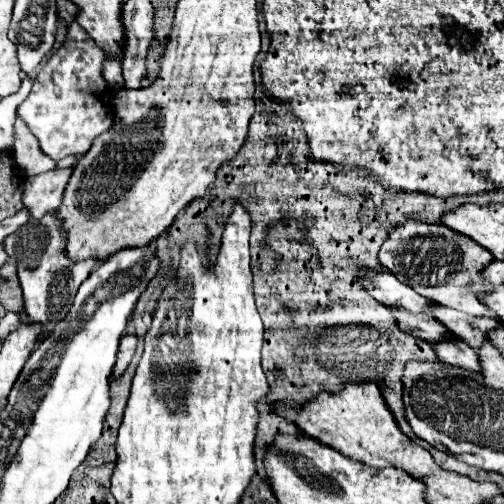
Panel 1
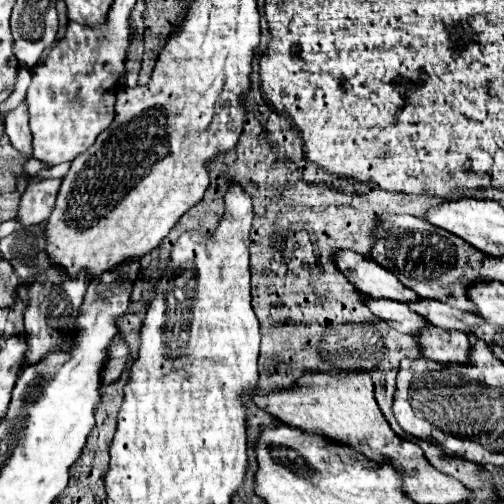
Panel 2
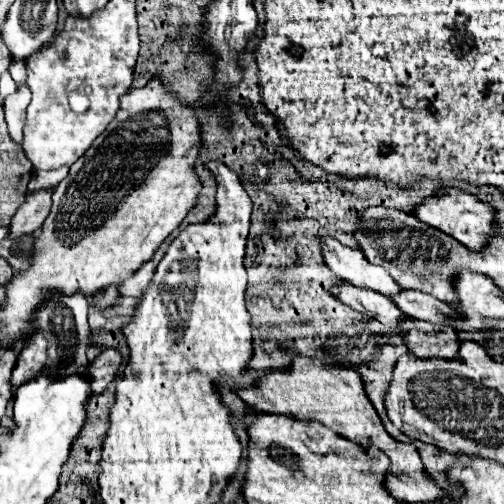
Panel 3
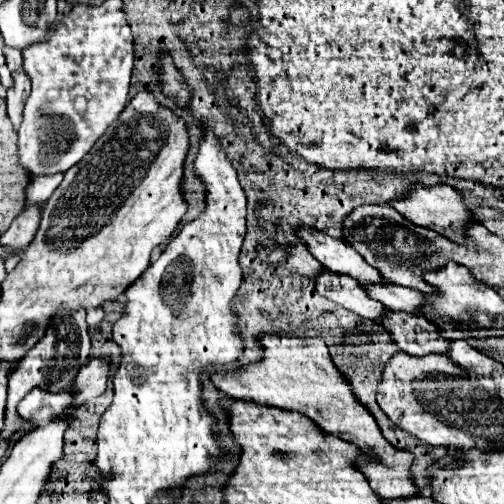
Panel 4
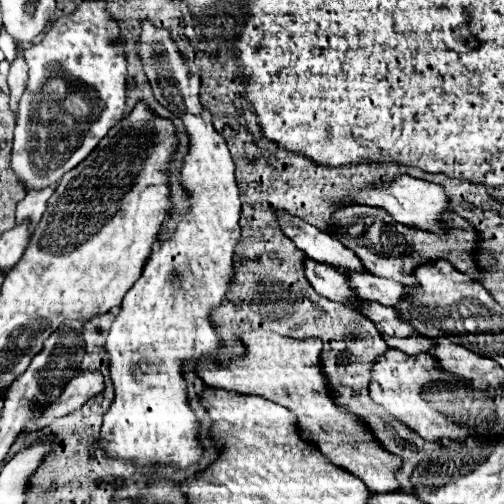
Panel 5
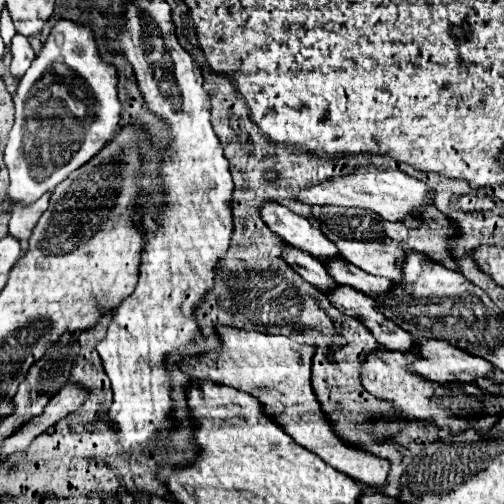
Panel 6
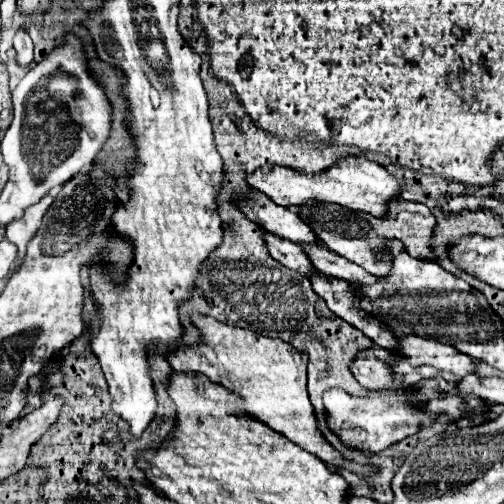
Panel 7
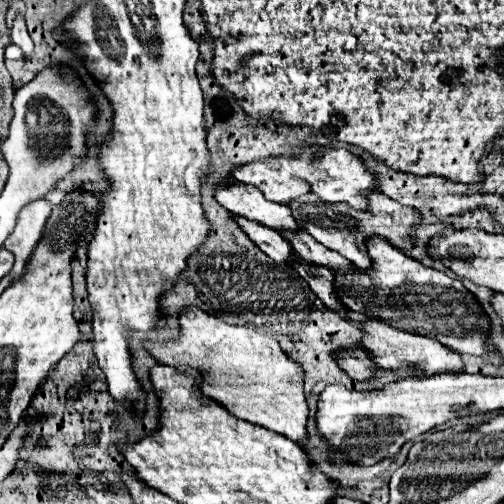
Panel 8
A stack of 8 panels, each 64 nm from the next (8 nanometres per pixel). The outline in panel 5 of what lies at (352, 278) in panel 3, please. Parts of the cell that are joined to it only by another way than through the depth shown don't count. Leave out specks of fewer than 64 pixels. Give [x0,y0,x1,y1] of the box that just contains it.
[278,212,368,274]

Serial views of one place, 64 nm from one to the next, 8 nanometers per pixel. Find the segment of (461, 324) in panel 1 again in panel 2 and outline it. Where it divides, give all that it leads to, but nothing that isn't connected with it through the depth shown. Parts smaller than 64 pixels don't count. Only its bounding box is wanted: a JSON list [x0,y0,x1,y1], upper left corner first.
[410,300,484,336]

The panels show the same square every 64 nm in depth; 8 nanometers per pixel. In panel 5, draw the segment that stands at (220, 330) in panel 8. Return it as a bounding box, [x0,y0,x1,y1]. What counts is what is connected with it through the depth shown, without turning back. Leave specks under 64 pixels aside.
[198,330,402,494]

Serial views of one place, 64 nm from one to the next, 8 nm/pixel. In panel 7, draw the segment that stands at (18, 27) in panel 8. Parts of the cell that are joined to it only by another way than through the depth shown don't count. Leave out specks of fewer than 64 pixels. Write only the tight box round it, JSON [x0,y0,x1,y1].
[14,30,32,66]

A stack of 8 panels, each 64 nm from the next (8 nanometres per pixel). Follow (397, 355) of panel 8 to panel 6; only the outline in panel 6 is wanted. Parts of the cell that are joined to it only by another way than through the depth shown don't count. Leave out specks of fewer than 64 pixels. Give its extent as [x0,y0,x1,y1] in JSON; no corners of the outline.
[410,340,494,383]

